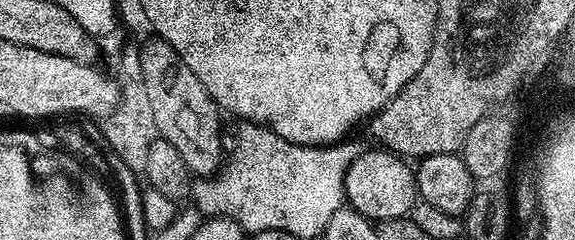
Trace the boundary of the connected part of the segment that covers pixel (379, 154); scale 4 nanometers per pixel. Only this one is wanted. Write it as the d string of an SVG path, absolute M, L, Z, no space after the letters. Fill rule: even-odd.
M378 146L364 150L352 162L345 174L343 194L346 203L372 222L401 219L410 213L417 203L415 174L412 165L404 157L395 155Z

